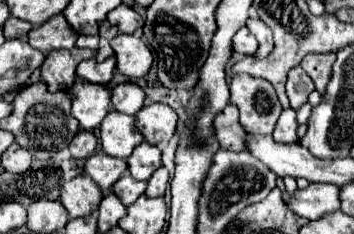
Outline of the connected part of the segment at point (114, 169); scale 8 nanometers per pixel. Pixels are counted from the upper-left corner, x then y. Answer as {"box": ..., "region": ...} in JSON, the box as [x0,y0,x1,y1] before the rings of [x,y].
{"box":[85,153,127,191],"region":[[[95,153],[85,161],[85,175],[89,175],[101,191],[107,191],[127,169],[127,163],[123,159],[109,157],[105,153]]]}

